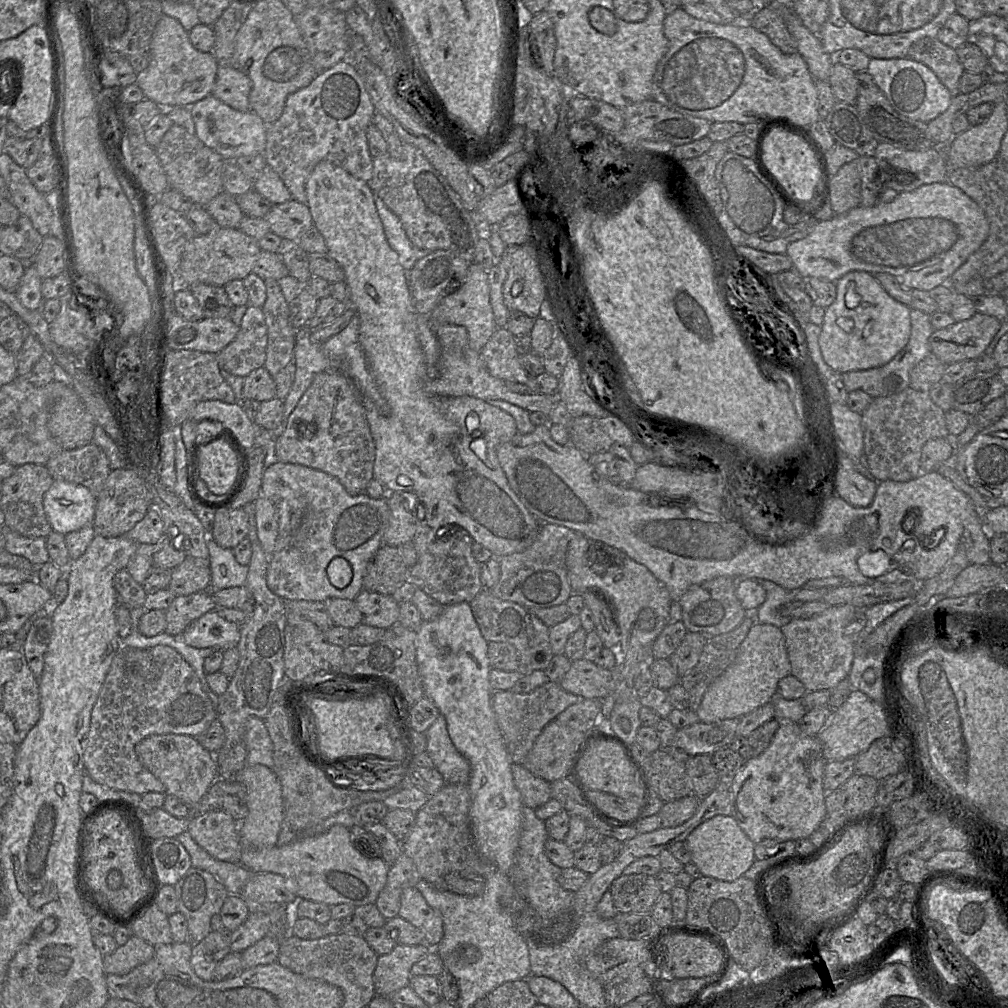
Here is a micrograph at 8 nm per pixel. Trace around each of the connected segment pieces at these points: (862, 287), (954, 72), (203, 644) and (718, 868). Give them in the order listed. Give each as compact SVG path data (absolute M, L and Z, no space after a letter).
M851 271L835 284L836 298L825 309L819 336L824 361L841 374L886 365L910 340L912 308L891 297L875 276L866 271Z
M924 37L910 46L907 58L929 67L952 97L960 93L959 79L965 69L954 48L942 43L937 37Z
M218 609L204 614L182 633L183 640L188 646L215 650L236 648L240 636L240 626L221 617Z
M716 815L698 825L686 838L695 864L702 876L734 881L743 876L755 860L754 844L730 815Z

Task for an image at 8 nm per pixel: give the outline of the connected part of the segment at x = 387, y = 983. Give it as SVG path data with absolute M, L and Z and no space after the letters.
M396 945L390 953L378 956L373 973L375 995L388 997L409 986L412 966L430 950L432 949L426 945Z

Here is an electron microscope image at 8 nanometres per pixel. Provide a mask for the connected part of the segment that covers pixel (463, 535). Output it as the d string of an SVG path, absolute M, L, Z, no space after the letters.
M419 525L413 541L417 562L408 569L407 581L435 599L443 607L461 602L470 603L483 589L481 563L472 553L474 542L469 533L460 526L432 529Z

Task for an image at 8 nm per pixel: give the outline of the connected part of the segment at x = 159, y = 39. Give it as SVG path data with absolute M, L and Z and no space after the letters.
M162 15L156 25L150 43L150 60L147 68L140 72L136 84L143 92L144 98L149 99L161 108L191 107L196 102L212 94L218 69L218 61L213 53L203 53L196 50L189 39L189 32L175 18Z

